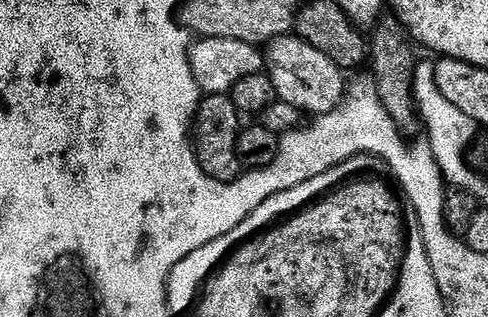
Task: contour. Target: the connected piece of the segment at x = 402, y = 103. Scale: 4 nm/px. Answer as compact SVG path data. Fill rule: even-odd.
M394 16L379 22L372 31L372 37L368 42L368 62L369 65L374 65L372 73L374 86L378 89L380 100L383 101L384 108L391 114L398 129L403 135L410 136L417 132L418 126L420 130L420 115L416 109L413 92L415 43L407 34L406 27Z

